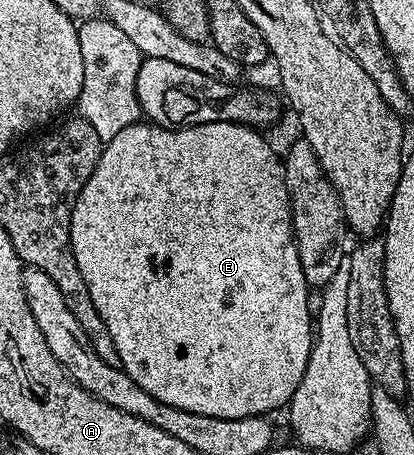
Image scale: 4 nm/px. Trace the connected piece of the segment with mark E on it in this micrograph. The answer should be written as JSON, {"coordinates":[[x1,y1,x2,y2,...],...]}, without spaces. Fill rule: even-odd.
{"coordinates":[[215,121,214,123,202,123,190,125,186,129,166,129,162,125,151,123,137,123,128,125,122,131,118,131,112,137,107,138,106,144,101,148,100,158,82,191,76,200,76,206,72,209,72,250,74,259,78,263,78,271,82,271,82,279,86,279,86,291,90,291,90,299,94,299,94,307,98,307,98,315,102,315,102,323,106,323,106,331,110,331,110,339,118,351,120,368,142,391,154,395,162,403,170,403,170,407,178,407,182,411,194,411,198,415,210,415,218,419,242,419,243,417,263,417,272,415,275,409,283,410,291,401,294,391,298,391,298,383,302,383,302,375,306,375,306,363,310,359,312,339,314,336,314,313,308,310,308,292,310,286,306,275,302,275,302,263,298,259,298,247,296,236,292,230,292,208,288,202,286,191,286,179,284,178,284,162,281,154,272,150,272,145,263,137,263,132,257,131,250,125,239,125,233,121]]}

